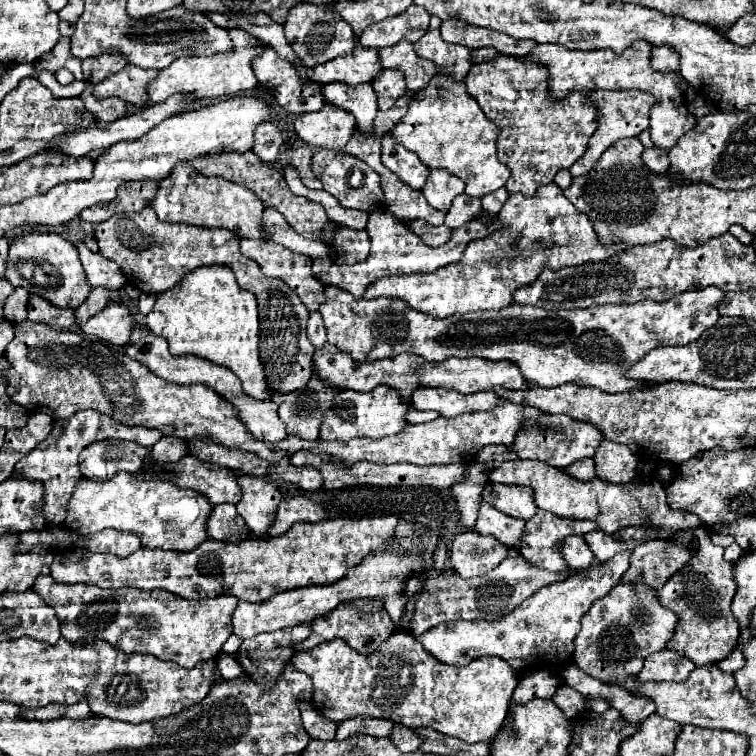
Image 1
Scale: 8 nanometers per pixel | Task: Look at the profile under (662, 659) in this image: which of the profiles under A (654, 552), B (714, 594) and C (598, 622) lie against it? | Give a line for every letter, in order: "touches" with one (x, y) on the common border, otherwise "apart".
A: apart
B: touches (684, 654)
C: touches (649, 656)

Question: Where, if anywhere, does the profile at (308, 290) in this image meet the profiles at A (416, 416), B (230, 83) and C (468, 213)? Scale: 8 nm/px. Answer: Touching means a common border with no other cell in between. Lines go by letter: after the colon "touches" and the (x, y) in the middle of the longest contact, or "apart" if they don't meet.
A: apart
B: apart
C: apart

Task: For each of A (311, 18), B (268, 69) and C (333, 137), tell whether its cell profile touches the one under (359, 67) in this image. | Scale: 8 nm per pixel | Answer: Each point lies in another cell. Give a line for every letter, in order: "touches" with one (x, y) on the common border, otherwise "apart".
A: touches (335, 57)
B: touches (316, 82)
C: apart

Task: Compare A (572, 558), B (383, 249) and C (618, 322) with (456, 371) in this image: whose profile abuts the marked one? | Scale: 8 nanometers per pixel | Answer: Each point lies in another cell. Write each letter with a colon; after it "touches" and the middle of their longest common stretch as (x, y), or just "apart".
A: apart
B: apart
C: touches (428, 359)

